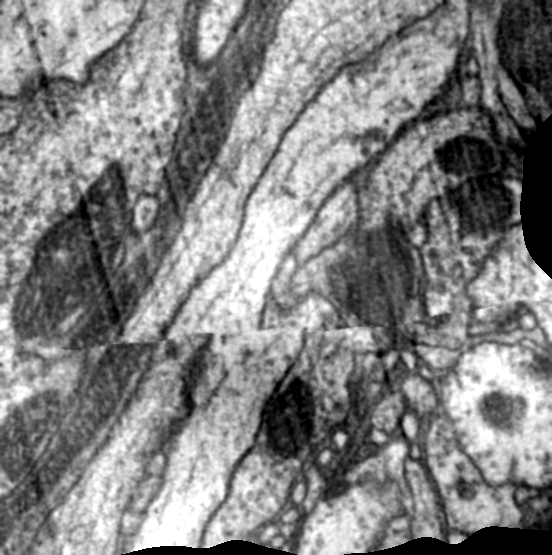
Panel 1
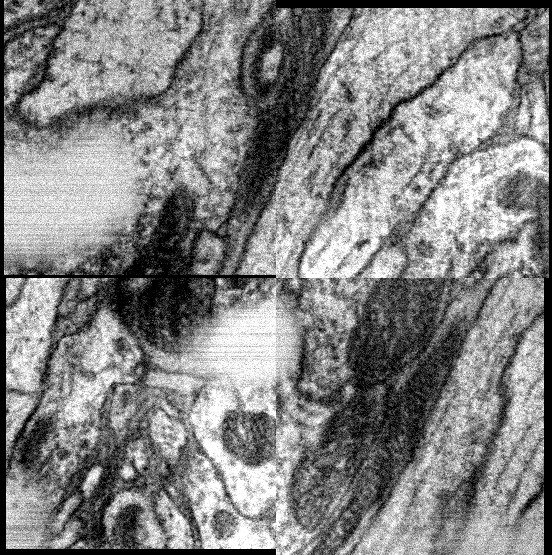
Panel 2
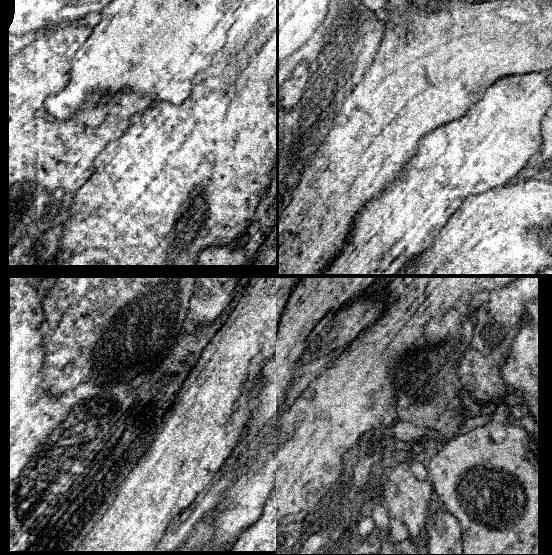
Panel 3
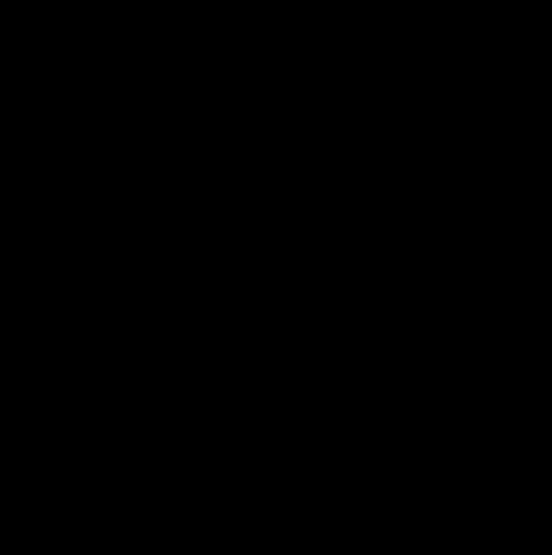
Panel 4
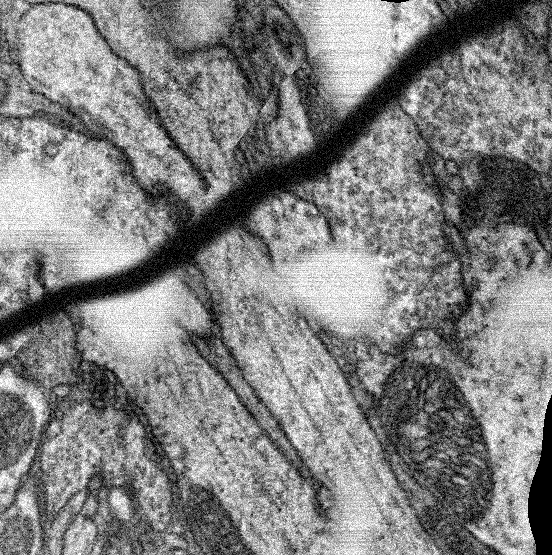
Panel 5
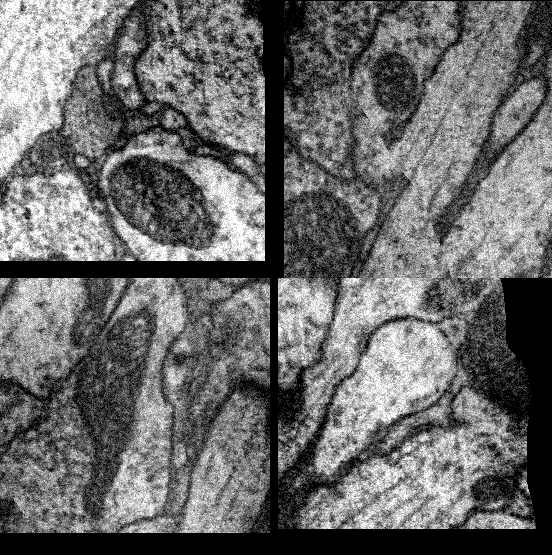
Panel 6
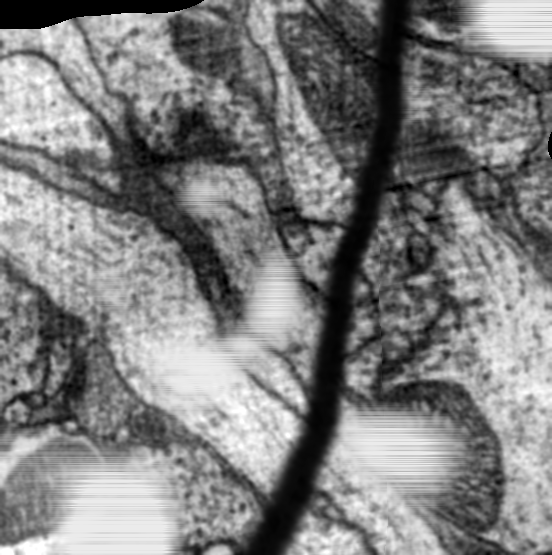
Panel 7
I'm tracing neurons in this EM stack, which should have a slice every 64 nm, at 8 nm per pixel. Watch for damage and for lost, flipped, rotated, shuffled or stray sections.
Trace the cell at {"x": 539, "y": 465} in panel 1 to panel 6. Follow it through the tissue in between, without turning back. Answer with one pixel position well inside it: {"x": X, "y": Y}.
{"x": 187, "y": 217}

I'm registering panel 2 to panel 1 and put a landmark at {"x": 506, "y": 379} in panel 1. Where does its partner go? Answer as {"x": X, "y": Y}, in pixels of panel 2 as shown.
{"x": 256, "y": 404}

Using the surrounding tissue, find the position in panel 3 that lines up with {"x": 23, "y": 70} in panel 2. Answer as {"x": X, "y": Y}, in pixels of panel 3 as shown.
{"x": 47, "y": 70}

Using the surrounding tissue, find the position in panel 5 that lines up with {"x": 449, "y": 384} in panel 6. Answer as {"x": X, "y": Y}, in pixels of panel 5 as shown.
{"x": 18, "y": 68}

